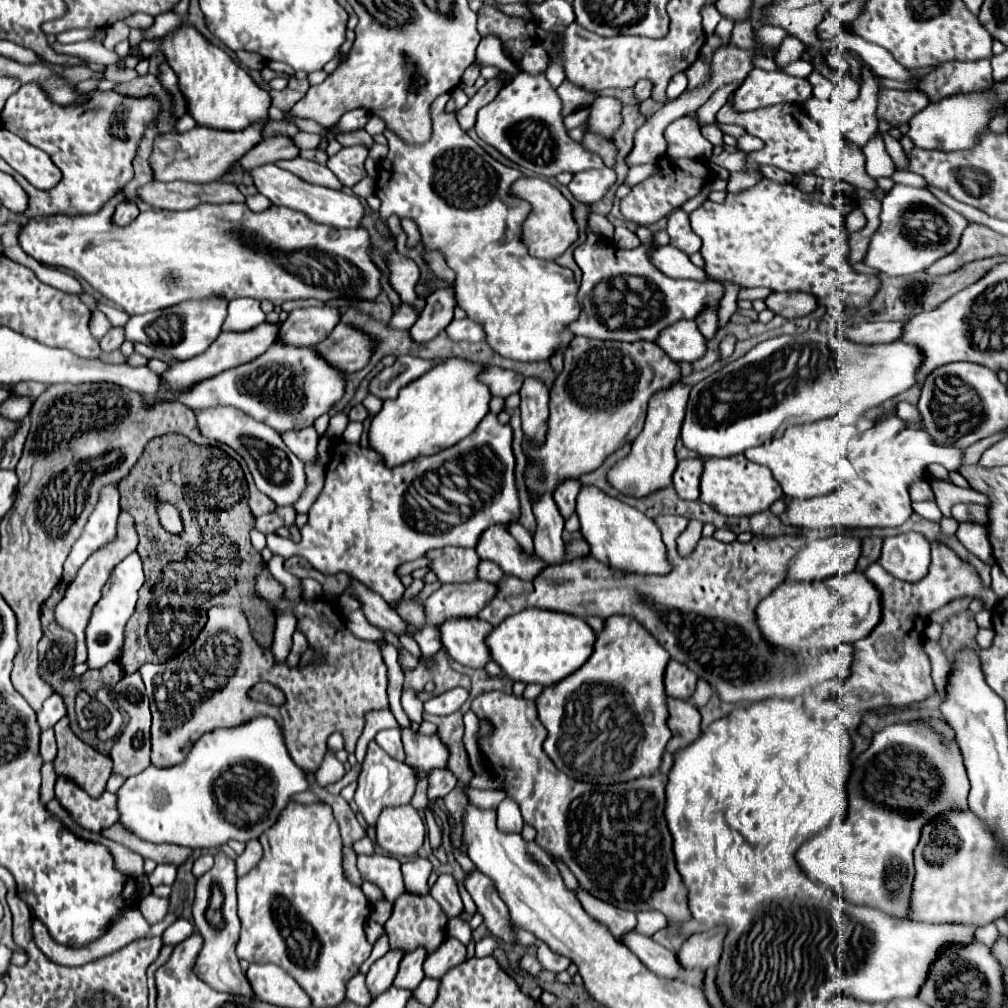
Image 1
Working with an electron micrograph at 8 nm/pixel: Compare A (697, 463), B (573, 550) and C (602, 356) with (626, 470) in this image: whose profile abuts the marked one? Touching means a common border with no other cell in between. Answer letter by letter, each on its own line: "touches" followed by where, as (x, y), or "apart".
A: touches (673, 472)
B: apart
C: touches (648, 406)

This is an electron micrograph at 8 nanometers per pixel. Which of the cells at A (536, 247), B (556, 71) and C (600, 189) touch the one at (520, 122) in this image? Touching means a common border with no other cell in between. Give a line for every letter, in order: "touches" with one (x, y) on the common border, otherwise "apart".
A: touches (539, 175)
B: touches (549, 82)
C: touches (588, 169)

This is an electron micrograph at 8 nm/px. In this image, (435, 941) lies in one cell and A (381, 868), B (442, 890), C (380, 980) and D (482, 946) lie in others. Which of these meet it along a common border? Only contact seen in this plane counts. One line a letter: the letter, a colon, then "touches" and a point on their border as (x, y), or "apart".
A: touches (398, 896)
B: touches (439, 905)
C: touches (397, 949)
D: apart

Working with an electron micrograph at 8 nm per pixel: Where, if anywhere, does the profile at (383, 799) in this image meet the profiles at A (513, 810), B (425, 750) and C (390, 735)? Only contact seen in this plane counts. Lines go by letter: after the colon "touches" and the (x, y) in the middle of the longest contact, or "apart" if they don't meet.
A: apart
B: touches (409, 765)
C: touches (387, 752)

